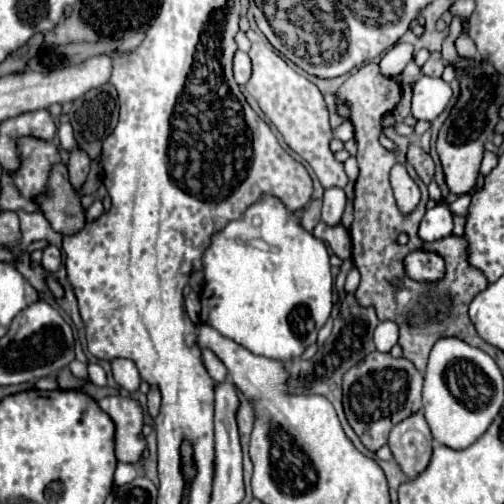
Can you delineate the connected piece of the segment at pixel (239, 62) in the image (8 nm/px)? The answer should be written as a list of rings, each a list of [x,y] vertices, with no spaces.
[[[237,52],[235,60],[233,60],[233,72],[235,72],[235,80],[237,84],[245,86],[247,80],[251,78],[251,60],[245,52]]]

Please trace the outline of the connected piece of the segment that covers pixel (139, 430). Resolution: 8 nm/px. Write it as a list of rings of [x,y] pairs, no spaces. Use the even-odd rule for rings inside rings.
[[[107,396],[99,400],[99,406],[117,424],[115,452],[119,462],[135,464],[147,448],[143,436],[143,408],[129,396]]]

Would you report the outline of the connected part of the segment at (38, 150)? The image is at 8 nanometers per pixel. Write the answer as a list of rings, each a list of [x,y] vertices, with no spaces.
[[[21,138],[19,150],[21,150],[23,162],[21,162],[21,168],[13,174],[13,178],[19,192],[23,194],[23,186],[25,186],[25,198],[33,198],[45,190],[51,166],[55,162],[61,162],[59,148],[45,140]]]

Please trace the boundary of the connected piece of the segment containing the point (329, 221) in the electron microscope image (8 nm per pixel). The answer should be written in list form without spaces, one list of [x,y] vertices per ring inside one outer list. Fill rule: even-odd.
[[[327,188],[323,196],[321,220],[327,226],[339,226],[345,208],[345,192],[341,188]]]

